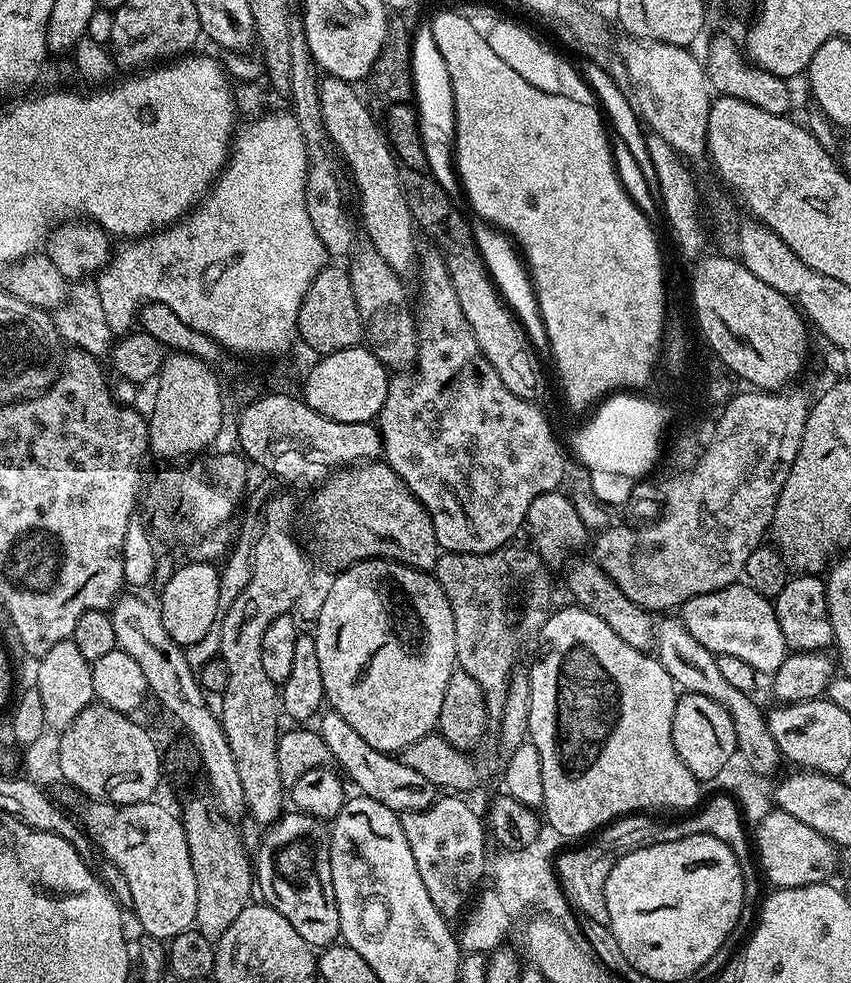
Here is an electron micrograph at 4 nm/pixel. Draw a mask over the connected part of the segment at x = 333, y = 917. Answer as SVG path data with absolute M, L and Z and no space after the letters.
M288 810L281 815L280 819L275 824L271 825L267 829L268 832L260 840L260 849L254 852L254 880L258 885L258 892L262 895L263 903L270 905L274 910L278 910L278 914L282 914L282 918L286 918L290 922L290 926L294 926L294 930L298 930L298 934L302 934L302 938L306 943L314 950L323 950L328 947L329 944L335 944L341 939L340 935L340 919L338 918L338 906L336 905L336 899L332 893L332 885L330 883L330 877L328 871L328 857L325 852L328 838L330 835L329 829L326 827L325 821L318 820L314 816L308 816L304 812L298 812L295 810Z

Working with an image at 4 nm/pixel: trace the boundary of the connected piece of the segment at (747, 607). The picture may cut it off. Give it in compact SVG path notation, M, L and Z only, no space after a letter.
M744 582L690 598L680 605L678 619L702 646L706 646L706 650L717 657L742 658L742 662L750 662L758 674L777 672L790 653L786 638L782 638L782 626L778 626L775 603Z

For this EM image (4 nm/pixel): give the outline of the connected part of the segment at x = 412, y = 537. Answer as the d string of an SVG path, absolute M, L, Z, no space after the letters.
M361 462L332 473L312 496L312 536L320 556L332 567L343 570L363 560L397 560L431 573L440 561L442 549L434 534L433 520L415 494L387 462Z

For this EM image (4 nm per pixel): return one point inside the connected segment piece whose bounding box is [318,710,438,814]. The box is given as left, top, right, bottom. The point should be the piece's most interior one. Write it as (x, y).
(380, 775)

